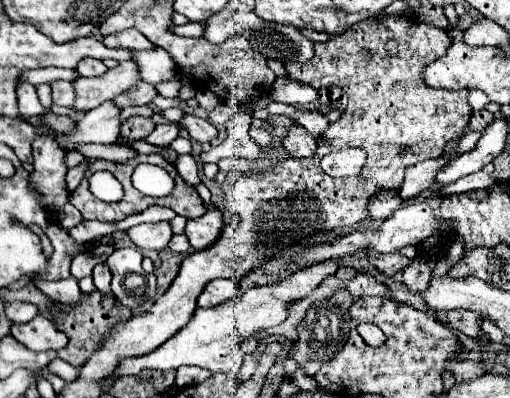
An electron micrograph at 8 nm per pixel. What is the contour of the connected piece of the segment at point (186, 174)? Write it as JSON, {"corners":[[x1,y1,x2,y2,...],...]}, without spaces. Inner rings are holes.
{"corners":[[179,155,177,163,175,163,179,175,189,183,189,185,197,185,201,179,197,175,197,163,193,159,193,155]]}

